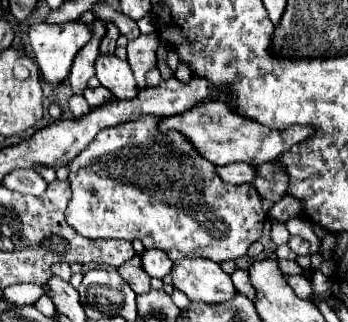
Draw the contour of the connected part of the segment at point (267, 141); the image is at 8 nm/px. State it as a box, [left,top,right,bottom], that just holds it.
[158,100,314,166]

